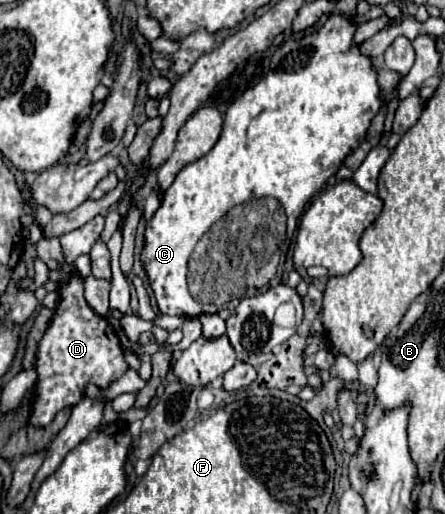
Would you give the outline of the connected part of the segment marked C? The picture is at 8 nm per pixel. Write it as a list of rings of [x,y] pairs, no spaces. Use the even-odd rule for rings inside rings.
[[[331,16],[319,30],[279,46],[271,58],[267,76],[228,107],[217,144],[203,158],[187,164],[165,190],[159,210],[147,224],[141,250],[141,262],[161,314],[181,318],[199,318],[203,314],[203,306],[187,290],[187,260],[197,240],[217,218],[225,216],[225,210],[231,210],[237,202],[245,202],[245,198],[277,198],[285,206],[285,220],[297,224],[307,202],[339,170],[345,156],[353,152],[353,146],[363,140],[371,118],[381,108],[381,90],[371,60],[351,42],[355,28],[351,18]]]

